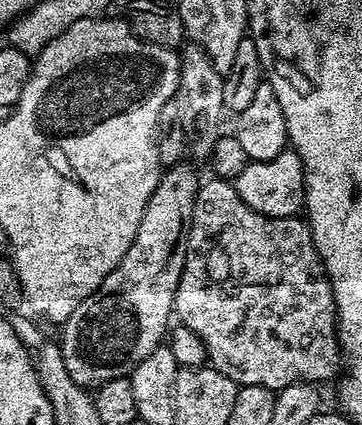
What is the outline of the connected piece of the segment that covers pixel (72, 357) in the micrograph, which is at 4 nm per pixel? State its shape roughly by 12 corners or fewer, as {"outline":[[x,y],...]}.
{"outline":[[162,172],[123,260],[62,324],[71,379],[166,338],[199,178]]}

